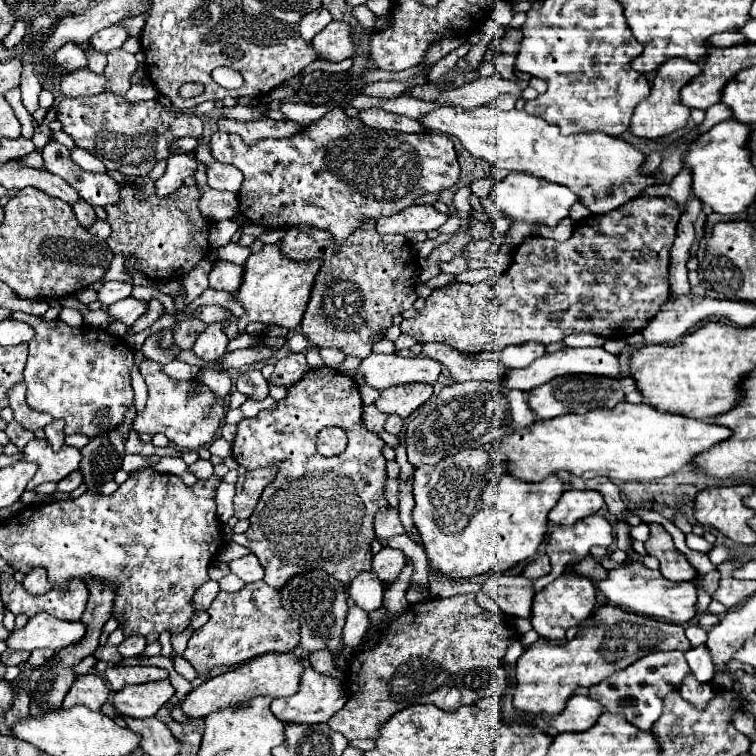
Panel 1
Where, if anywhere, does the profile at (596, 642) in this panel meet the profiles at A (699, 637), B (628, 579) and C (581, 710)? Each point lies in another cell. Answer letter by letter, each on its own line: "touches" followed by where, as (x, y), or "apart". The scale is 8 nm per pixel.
A: touches (686, 637)
B: touches (643, 615)
C: touches (557, 712)

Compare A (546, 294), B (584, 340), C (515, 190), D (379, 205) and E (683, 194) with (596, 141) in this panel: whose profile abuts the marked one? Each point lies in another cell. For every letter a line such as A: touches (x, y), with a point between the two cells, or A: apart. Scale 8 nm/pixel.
A: touches (615, 208)
B: apart
C: touches (552, 182)
D: touches (437, 131)
E: touches (650, 186)

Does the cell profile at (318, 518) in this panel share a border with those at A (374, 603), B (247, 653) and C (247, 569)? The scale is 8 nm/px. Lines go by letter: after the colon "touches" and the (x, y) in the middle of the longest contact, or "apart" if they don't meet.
A: touches (357, 574)
B: touches (271, 586)
C: touches (260, 563)

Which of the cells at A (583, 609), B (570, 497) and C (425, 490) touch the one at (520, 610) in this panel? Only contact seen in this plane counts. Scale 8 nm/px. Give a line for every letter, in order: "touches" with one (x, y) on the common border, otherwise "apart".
A: touches (531, 605)
B: apart
C: touches (499, 573)

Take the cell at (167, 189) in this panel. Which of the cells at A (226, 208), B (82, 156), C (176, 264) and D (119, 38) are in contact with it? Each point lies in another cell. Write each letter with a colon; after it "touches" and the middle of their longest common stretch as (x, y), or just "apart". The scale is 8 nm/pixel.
A: touches (196, 168)
B: apart
C: touches (165, 196)
D: apart

